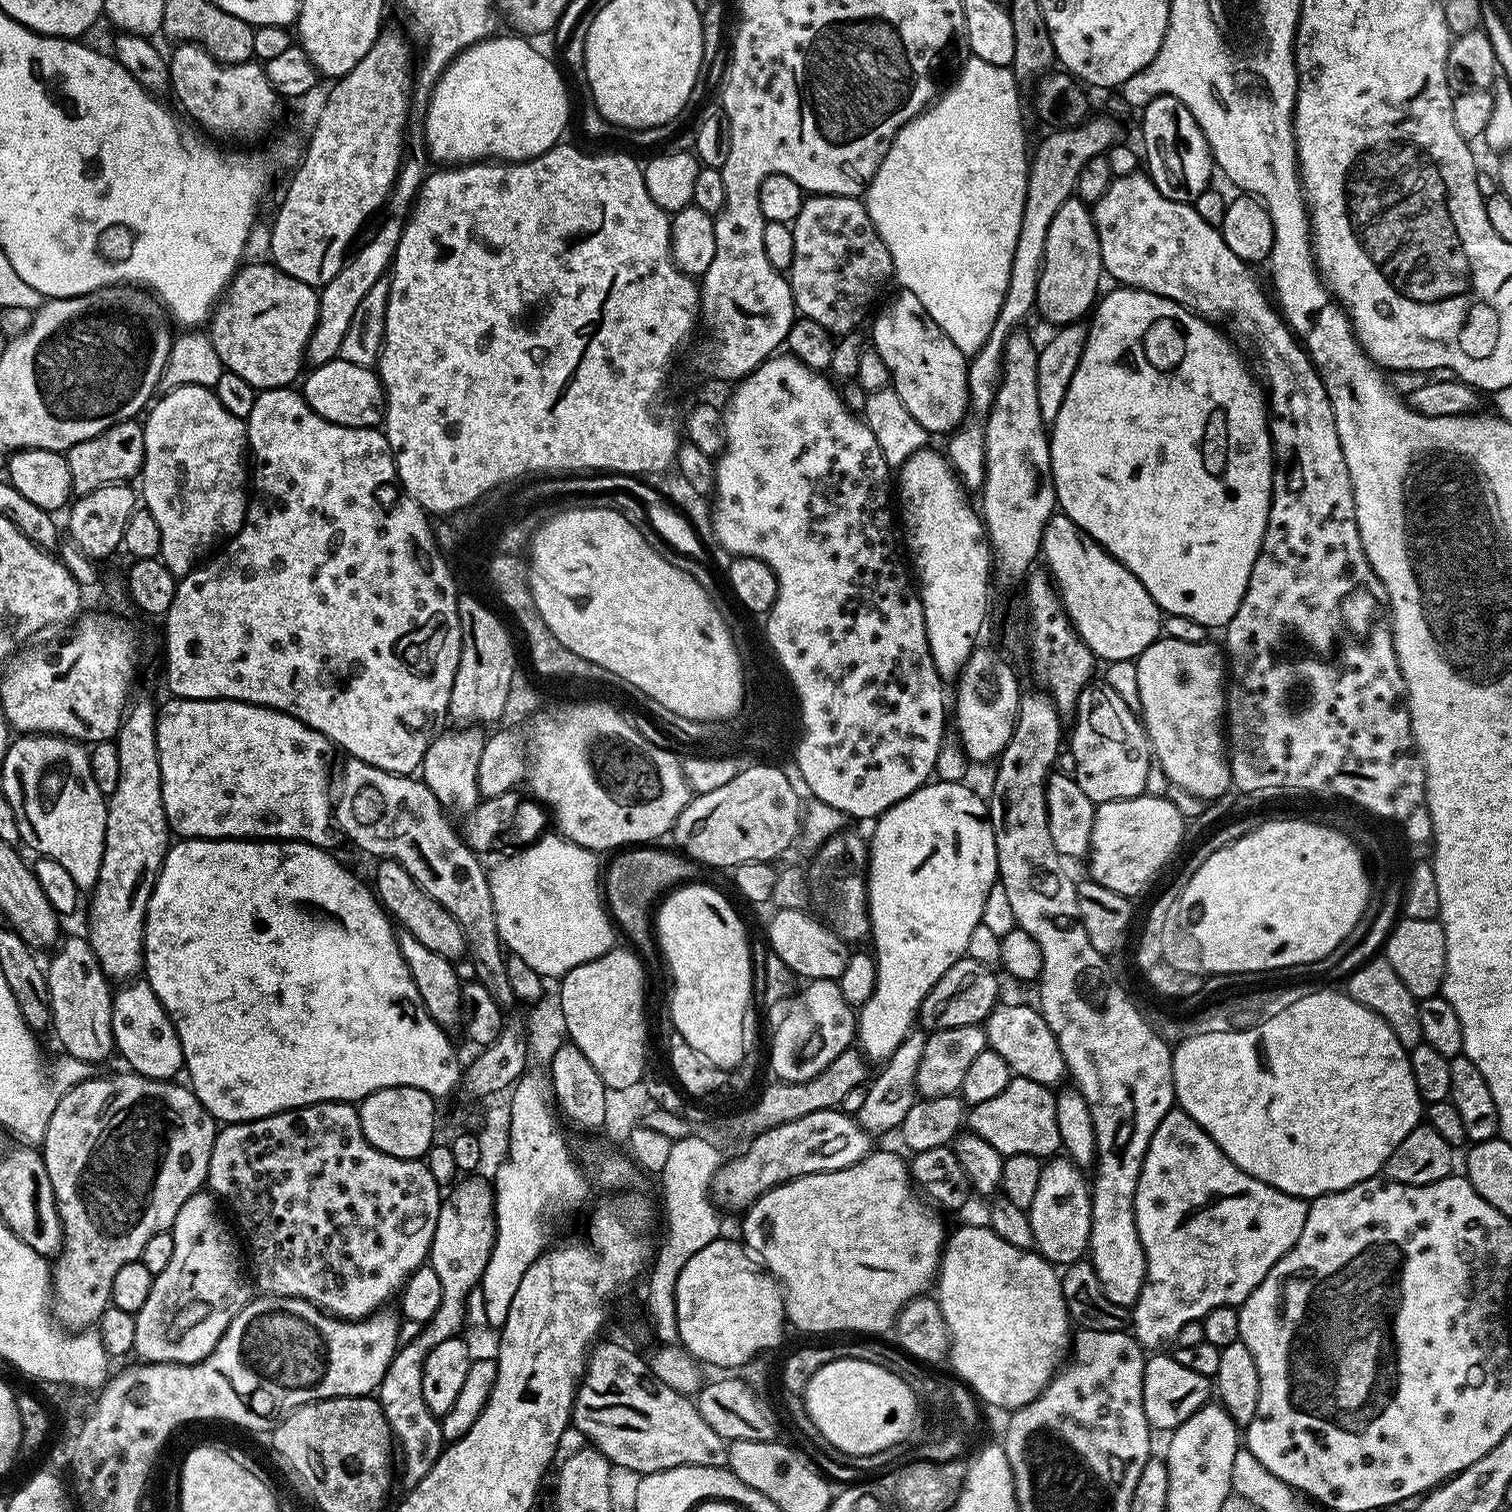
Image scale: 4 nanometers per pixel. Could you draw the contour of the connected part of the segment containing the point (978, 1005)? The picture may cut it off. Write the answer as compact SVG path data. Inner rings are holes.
M967 954L960 957L938 982L926 994L918 1013L918 1024L921 1029L928 1032L950 1030L950 1026L983 1025L988 1015L1001 1003L1000 980L995 976L989 965L970 958Z

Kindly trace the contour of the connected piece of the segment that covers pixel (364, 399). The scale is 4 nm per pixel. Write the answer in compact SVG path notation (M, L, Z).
M337 358L325 364L317 364L311 371L308 377L307 375L303 377L305 380L302 395L304 401L310 406L310 410L314 410L314 414L326 418L326 422L351 428L375 428L381 423L384 411L384 386L380 382L379 375L371 367L354 365L352 362Z

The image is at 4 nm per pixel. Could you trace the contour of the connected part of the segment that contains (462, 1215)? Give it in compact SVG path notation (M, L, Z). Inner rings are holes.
M464 1178L464 1181L461 1179L451 1189L453 1192L443 1197L440 1205L438 1226L432 1239L430 1266L434 1274L438 1274L438 1282L442 1282L442 1302L438 1302L434 1318L421 1327L417 1337L410 1343L397 1347L396 1357L390 1362L378 1389L378 1399L398 1449L398 1480L408 1490L418 1486L418 1482L422 1482L422 1478L430 1474L434 1462L446 1447L440 1420L426 1406L426 1398L422 1398L424 1363L430 1350L434 1350L438 1342L446 1342L461 1335L460 1327L465 1327L466 1324L467 1297L483 1278L484 1268L495 1242L493 1185L487 1179L472 1179L476 1178Z

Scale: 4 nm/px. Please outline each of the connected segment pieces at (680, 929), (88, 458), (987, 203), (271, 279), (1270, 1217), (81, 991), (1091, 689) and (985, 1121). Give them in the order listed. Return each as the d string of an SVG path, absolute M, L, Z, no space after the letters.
M693 882L682 884L679 888L673 888L667 896L661 899L654 912L654 935L658 945L658 951L662 957L663 963L668 963L668 972L672 975L672 1001L668 1008L672 1011L672 1024L675 1035L681 1036L698 1054L706 1057L714 1066L735 1070L745 1063L744 1056L744 1015L748 1012L748 1003L752 1000L752 952L748 949L748 932L744 929L744 924L740 921L738 913L732 909L732 904L716 888L711 888L708 884Z
M133 418L123 420L114 426L110 426L102 434L90 438L86 442L78 442L74 447L68 449L66 455L70 466L70 478L72 479L72 490L77 497L90 494L107 484L118 484L131 481L131 476L139 477L144 466L144 451L146 442L144 441L144 426L139 419Z
M975 58L965 59L958 75L940 95L919 116L902 126L902 130L898 130L862 196L866 210L870 214L870 222L874 222L876 233L880 235L882 242L886 242L886 250L890 250L895 283L900 283L899 287L903 291L914 294L914 298L918 298L918 302L926 306L929 318L968 358L982 350L986 338L990 338L994 318L998 318L998 310L1002 310L1002 298L1006 298L1006 286L1010 282L1010 262L1014 256L1015 242L1018 241L1019 227L1022 225L1023 203L1026 202L1027 196L1027 175L1022 174L1022 168L1020 172L1020 92L1021 85L1017 84L1011 67L990 66L990 62L982 62Z
M271 262L247 264L232 277L231 284L224 289L210 317L211 340L223 367L238 374L238 378L246 378L252 388L286 388L293 383L296 375L301 375L300 367L305 367L308 340L320 316L320 297L317 289L306 282L298 282L298 278L290 278L290 274L278 270Z
M1176 1106L1172 1111L1167 1112L1158 1122L1158 1130L1154 1130L1154 1138L1150 1138L1150 1146L1144 1155L1144 1165L1138 1178L1138 1190L1134 1198L1134 1214L1136 1215L1136 1225L1138 1226L1139 1240L1142 1242L1144 1257L1147 1262L1147 1274L1144 1276L1144 1284L1140 1291L1140 1297L1133 1304L1134 1330L1138 1335L1145 1351L1162 1352L1171 1347L1176 1341L1175 1334L1179 1332L1187 1320L1203 1321L1204 1316L1210 1310L1217 1309L1218 1306L1230 1305L1237 1307L1244 1303L1246 1298L1261 1284L1262 1278L1277 1264L1277 1262L1289 1252L1298 1242L1302 1234L1308 1217L1307 1201L1298 1196L1287 1196L1282 1190L1246 1174L1239 1166L1226 1155L1218 1145L1196 1125L1194 1118L1186 1114L1184 1109Z
M65 935L59 941L58 947L51 953L52 961L46 964L46 999L52 1007L51 1031L56 1031L60 1039L63 1051L67 1055L78 1058L83 1063L93 1066L99 1065L99 1060L104 1060L108 1055L113 1055L116 1043L112 1034L112 998L114 995L113 985L105 976L98 958L94 954L92 945L83 935Z
M1089 686L1080 691L1080 696L1076 700L1076 711L1074 719L1076 725L1072 728L1072 760L1076 763L1074 775L1078 786L1090 798L1092 803L1097 805L1111 800L1125 800L1135 796L1145 795L1148 784L1148 760L1150 764L1150 745L1148 743L1148 734L1144 730L1141 717L1114 694L1106 686Z
M1014 1078L1006 1090L990 1098L990 1102L971 1105L966 1124L975 1136L990 1142L990 1146L994 1146L994 1150L1001 1152L1005 1158L1014 1154L1052 1158L1062 1148L1056 1117L1056 1096L1046 1084Z

